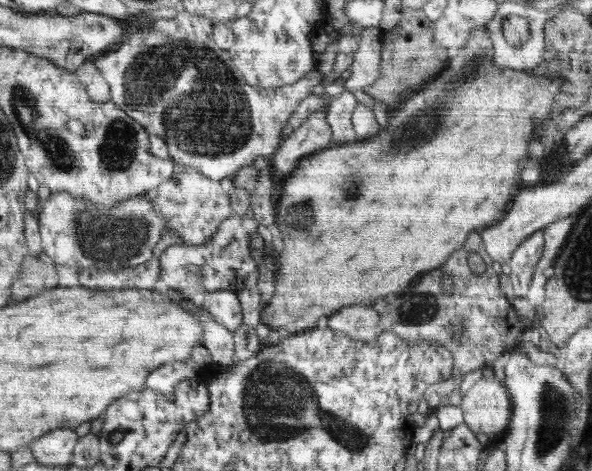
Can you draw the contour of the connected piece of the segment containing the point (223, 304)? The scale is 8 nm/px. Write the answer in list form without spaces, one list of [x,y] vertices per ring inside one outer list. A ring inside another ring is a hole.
[[[216,290],[207,294],[199,307],[216,323],[236,331],[243,323],[243,313],[237,293],[228,290]]]

